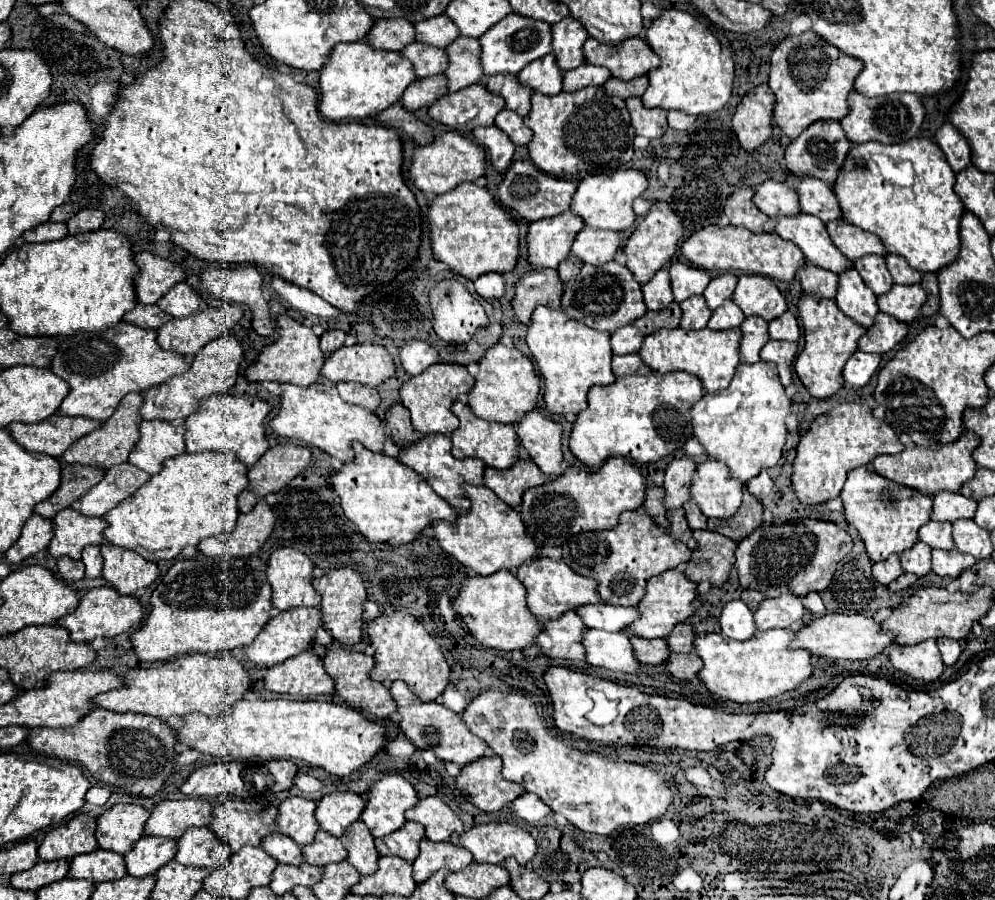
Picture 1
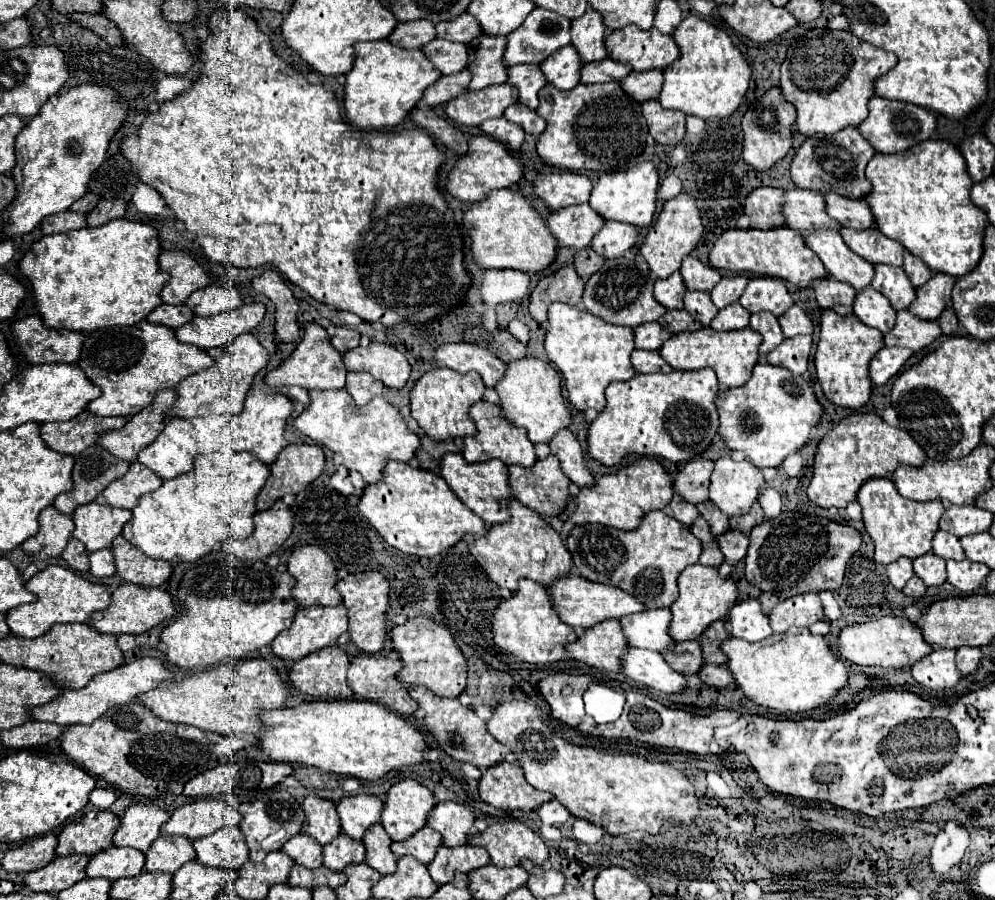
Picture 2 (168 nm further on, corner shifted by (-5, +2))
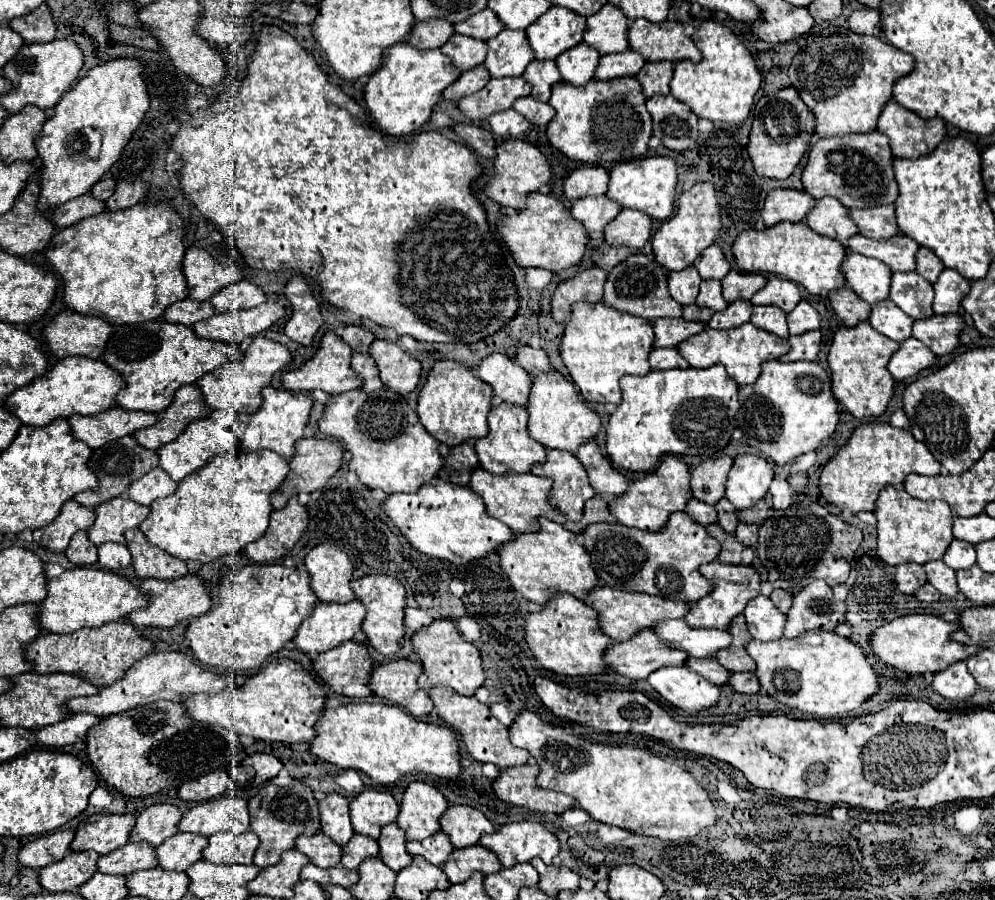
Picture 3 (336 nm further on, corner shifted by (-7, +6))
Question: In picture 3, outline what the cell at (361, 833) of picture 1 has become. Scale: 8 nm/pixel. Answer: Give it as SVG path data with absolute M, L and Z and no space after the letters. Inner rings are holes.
M397 823L385 825L385 829L381 831L381 837L377 841L379 841L379 847L381 847L381 855L379 857L393 871L401 871L407 865L411 865L413 857L405 851L407 837L405 837L405 831Z

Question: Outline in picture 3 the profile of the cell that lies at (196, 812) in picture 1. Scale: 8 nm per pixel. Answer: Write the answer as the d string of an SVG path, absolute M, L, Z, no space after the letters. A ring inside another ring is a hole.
M217 797L205 801L183 815L179 829L205 837L211 837L221 831L241 835L249 831L247 801L239 797Z

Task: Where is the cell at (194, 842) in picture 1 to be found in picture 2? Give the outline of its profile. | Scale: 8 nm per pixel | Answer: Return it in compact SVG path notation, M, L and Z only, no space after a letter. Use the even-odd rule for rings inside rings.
M223 827L213 835L193 841L197 861L209 867L239 869L249 861L249 851L239 827Z

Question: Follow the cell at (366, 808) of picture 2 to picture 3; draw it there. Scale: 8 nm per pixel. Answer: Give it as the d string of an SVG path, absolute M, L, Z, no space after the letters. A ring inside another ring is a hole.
M365 789L351 801L351 823L355 833L377 839L381 829L395 823L399 815L399 803L391 793Z

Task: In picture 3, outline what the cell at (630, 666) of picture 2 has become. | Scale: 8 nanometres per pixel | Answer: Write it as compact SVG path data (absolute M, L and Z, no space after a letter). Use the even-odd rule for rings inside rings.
M663 667L649 675L649 685L673 707L697 713L719 703L721 687L693 673L689 667Z

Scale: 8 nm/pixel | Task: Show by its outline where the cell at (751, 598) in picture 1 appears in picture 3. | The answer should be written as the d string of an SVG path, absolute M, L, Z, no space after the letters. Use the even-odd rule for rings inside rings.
M773 589L773 593L771 593L769 597L771 597L771 601L773 601L783 613L789 611L791 601L793 601L793 595L791 595L791 593L787 593L787 591L783 591L783 589Z

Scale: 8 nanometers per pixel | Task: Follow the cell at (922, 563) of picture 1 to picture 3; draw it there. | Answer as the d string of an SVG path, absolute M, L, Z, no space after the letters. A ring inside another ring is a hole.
M929 561L925 563L927 581L945 597L955 597L959 593L955 571L949 569L943 561Z

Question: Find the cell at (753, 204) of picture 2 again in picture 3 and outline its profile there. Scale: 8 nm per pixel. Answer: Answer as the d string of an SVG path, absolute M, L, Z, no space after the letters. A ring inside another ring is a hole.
M775 189L767 195L761 217L767 223L767 227L773 227L781 221L797 223L809 215L809 209L813 209L813 205L815 205L815 199L809 197L809 193L805 191Z

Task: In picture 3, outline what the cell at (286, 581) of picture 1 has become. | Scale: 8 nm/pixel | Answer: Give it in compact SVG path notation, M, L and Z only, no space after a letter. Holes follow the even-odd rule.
M317 545L305 557L305 567L311 575L311 589L325 603L349 603L355 599L349 587L353 579L353 563L347 553L333 545Z

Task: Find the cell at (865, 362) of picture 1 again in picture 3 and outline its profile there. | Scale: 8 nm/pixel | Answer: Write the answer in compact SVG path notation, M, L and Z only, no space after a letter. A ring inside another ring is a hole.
M909 339L905 343L901 343L901 349L891 357L889 361L889 373L897 379L909 379L913 375L917 375L923 369L933 367L937 361L937 357L933 355L933 351L923 345L919 339Z

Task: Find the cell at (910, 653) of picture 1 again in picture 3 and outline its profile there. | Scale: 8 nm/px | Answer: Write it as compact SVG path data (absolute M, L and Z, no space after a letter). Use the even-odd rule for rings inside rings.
M963 661L933 675L931 685L939 695L943 695L945 699L957 701L957 703L969 701L977 691L977 683L973 675L967 671L967 665Z

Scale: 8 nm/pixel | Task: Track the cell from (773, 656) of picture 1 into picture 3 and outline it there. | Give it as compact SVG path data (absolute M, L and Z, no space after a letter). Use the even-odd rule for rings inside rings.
M807 631L797 639L775 639L775 641L757 641L753 639L747 645L747 653L757 661L755 675L759 677L761 689L779 699L781 703L789 705L795 713L805 717L843 717L857 709L861 703L871 699L879 691L879 673L867 661L867 653L855 645L853 641L839 637L837 633L827 631Z

